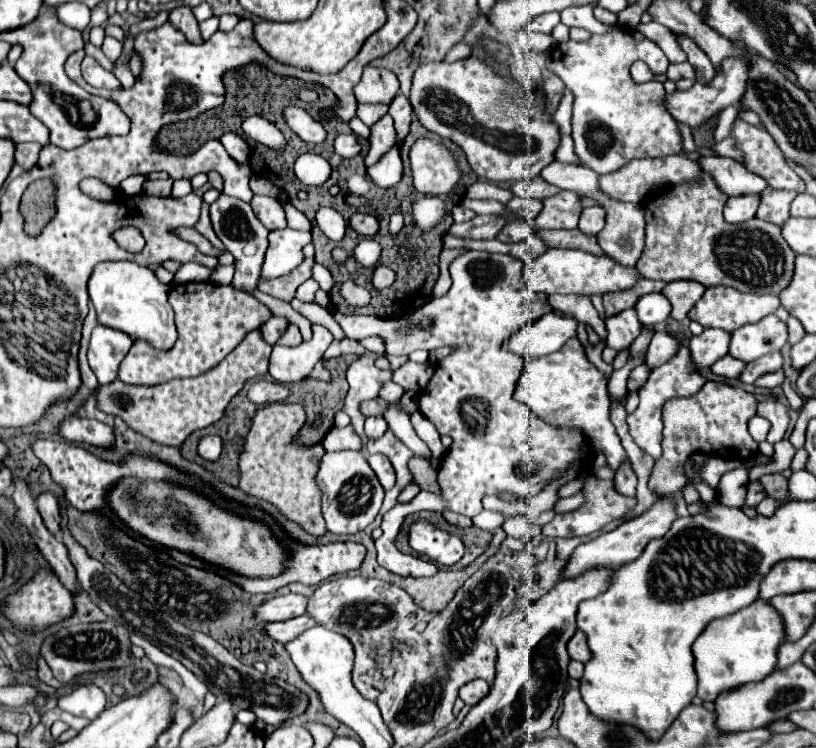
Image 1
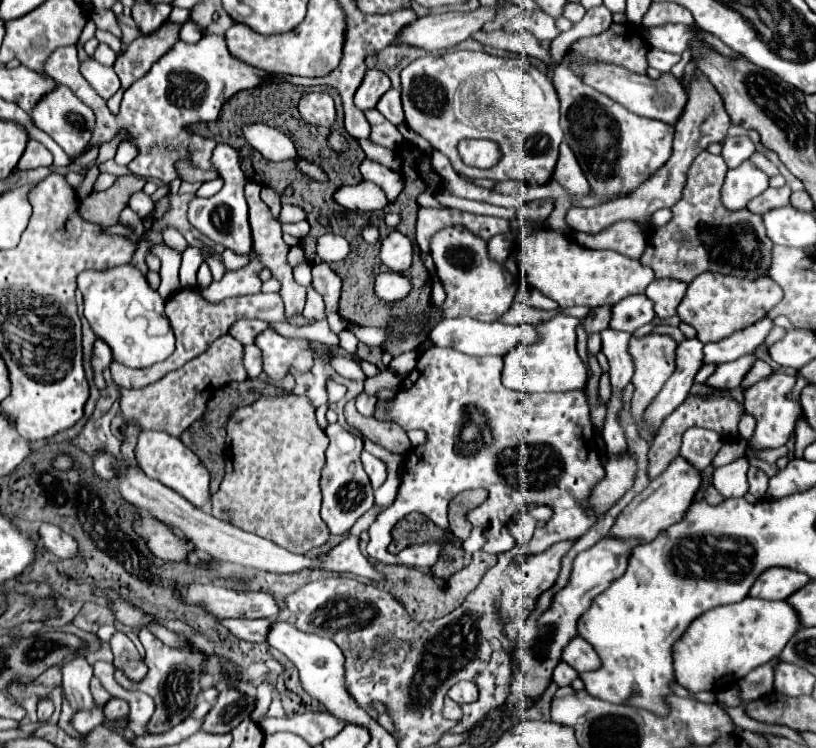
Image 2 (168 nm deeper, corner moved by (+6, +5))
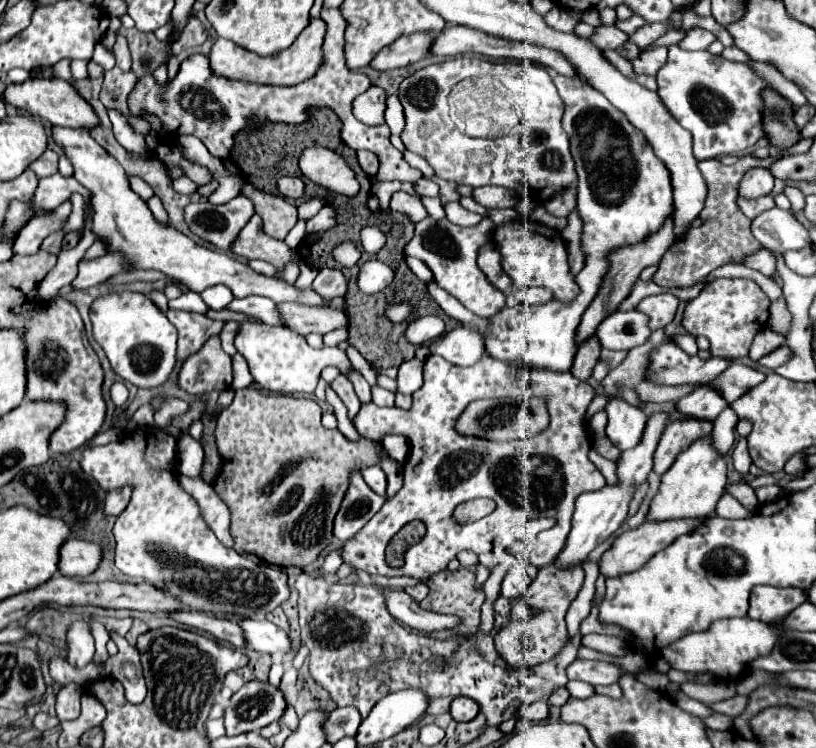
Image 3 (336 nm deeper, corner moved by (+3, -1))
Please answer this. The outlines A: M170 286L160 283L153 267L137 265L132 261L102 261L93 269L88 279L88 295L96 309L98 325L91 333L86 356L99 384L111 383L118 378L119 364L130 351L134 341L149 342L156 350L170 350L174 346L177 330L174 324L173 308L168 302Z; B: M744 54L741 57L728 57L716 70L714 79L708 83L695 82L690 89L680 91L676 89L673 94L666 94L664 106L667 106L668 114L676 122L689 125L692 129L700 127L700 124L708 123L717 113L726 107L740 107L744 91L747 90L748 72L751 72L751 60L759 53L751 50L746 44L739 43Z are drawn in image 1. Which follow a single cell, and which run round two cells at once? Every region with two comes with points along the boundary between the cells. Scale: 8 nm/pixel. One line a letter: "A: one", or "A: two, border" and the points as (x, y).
A: two, border (98, 324), (122, 330), (134, 340)
B: one

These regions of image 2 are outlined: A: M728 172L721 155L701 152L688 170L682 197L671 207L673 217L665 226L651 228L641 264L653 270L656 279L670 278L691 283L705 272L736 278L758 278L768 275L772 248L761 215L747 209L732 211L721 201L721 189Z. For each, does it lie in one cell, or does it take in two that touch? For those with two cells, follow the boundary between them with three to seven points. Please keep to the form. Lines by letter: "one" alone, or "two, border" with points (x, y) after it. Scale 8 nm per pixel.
A: one

